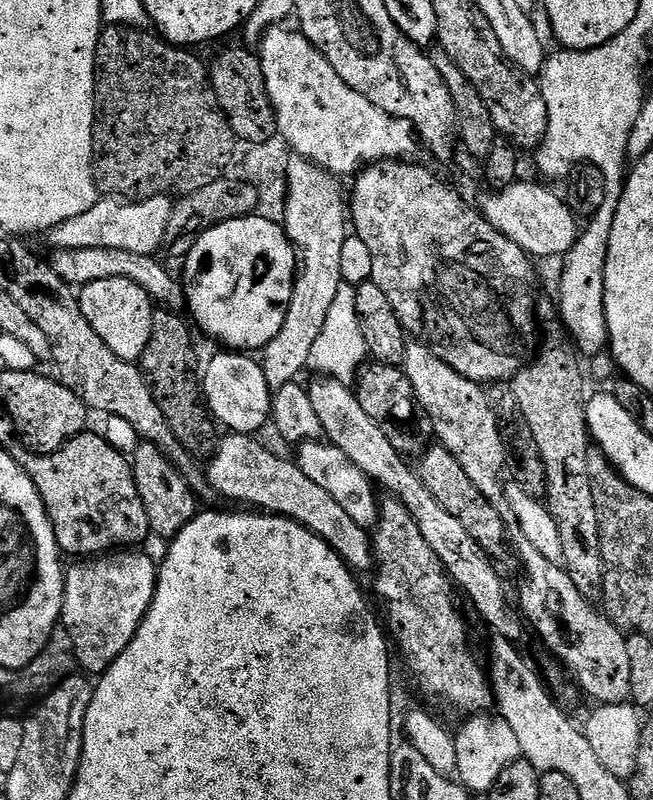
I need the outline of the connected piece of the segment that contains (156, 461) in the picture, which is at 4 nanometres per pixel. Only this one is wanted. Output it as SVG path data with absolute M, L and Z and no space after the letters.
M140 442L137 445L136 453L131 453L130 456L132 476L148 515L151 535L174 537L198 515L196 496L192 493L193 485L184 479L179 468L155 444Z

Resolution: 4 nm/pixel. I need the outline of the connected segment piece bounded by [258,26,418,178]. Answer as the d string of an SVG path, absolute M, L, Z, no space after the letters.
M286 27L270 28L260 37L258 63L275 131L289 149L337 178L351 177L377 160L415 157L412 155L418 149L418 140L412 125L387 116L362 94L346 86L303 32L291 32Z

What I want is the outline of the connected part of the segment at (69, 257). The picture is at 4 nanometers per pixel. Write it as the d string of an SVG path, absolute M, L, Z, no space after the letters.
M58 248L51 253L50 263L54 274L62 278L70 286L83 286L90 282L102 282L106 278L128 278L152 297L153 301L162 303L172 310L180 310L185 307L186 297L181 281L176 280L156 261L155 255L143 256L142 254L130 254L130 250L106 250L105 248L91 248L90 250L70 250Z

